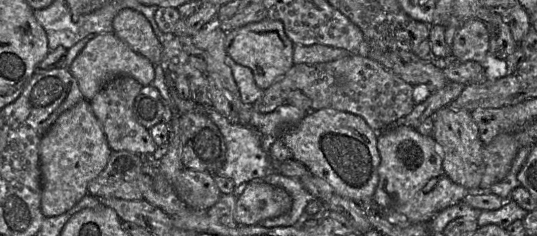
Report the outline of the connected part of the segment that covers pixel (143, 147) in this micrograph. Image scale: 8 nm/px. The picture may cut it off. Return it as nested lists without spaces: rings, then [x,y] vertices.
[[[118,76],[109,81],[90,101],[112,151],[126,150],[139,155],[152,155],[157,149],[149,129],[134,117],[134,103],[143,85],[130,76]]]

